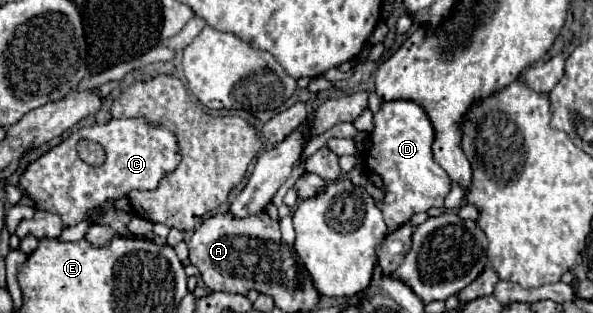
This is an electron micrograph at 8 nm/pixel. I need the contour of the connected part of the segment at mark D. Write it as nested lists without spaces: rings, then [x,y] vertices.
[[[384,101],[380,111],[374,113],[374,129],[368,133],[370,147],[360,151],[360,155],[366,171],[376,175],[382,183],[378,189],[384,199],[374,199],[374,203],[382,209],[388,233],[394,233],[398,227],[408,223],[416,213],[442,207],[450,193],[452,181],[432,155],[434,137],[434,125],[416,101]]]

